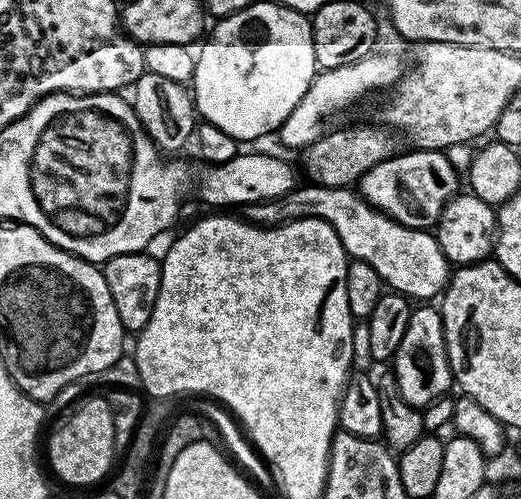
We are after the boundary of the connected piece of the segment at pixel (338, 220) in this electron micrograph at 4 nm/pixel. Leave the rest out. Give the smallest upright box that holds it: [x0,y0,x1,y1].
[243,183,450,303]

